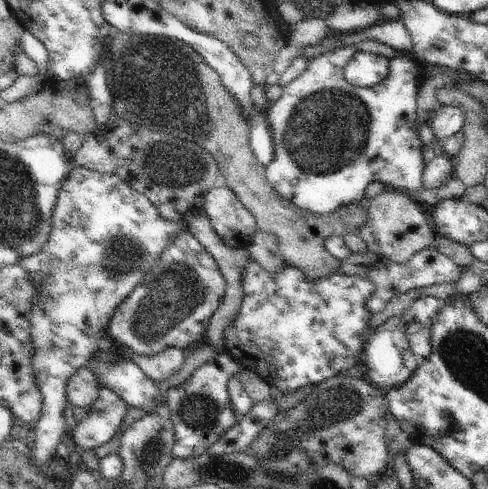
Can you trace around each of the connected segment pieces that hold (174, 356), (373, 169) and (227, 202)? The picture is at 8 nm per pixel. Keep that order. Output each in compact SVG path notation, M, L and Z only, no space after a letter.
M120 346L126 357L133 360L154 384L170 378L186 360L186 352L178 348L166 348L162 354L156 356L144 356L138 352L132 352L128 346Z
M350 45L315 57L311 64L295 80L292 80L282 88L282 96L271 102L269 109L266 111L267 124L271 128L275 145L275 156L270 164L265 166L265 178L272 184L274 190L276 190L280 196L292 201L297 207L306 209L318 216L330 214L330 212L334 212L334 210L342 206L360 204L362 198L364 198L364 192L366 192L368 184L372 184L372 182L382 182L382 184L385 184L390 190L394 189L405 192L408 190L422 190L423 188L423 168L425 167L426 161L422 156L422 151L425 145L418 135L419 130L416 130L416 116L418 116L418 114L416 114L416 110L418 110L416 97L418 96L418 92L420 92L419 88L425 80L425 64L421 63L416 57L413 57L412 53L409 55L402 53L402 56L389 59L390 68L384 80L381 80L372 87L354 87L344 79L343 73L348 62L353 60L357 52L358 50L356 50L355 46Z
M221 184L202 198L204 212L223 243L237 249L247 248L257 230L256 220L237 194Z

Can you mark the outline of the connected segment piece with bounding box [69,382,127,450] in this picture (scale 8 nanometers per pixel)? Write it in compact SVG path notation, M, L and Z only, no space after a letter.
M100 382L98 388L98 398L88 408L88 416L69 432L75 444L84 450L95 450L108 442L120 428L127 412L126 402L114 390Z

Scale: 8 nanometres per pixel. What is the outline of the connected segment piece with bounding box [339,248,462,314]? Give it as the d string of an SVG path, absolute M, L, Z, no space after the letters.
M436 248L424 249L404 263L394 262L386 256L380 256L368 250L366 253L351 254L340 261L340 272L348 276L360 276L372 280L376 284L376 292L366 302L366 308L376 314L382 312L386 305L397 296L402 296L411 290L430 288L434 284L453 284L462 275L462 268L456 266L444 252Z

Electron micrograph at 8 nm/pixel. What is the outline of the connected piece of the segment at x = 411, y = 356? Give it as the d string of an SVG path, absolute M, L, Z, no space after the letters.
M394 315L378 328L368 334L365 339L363 360L368 368L368 378L372 384L380 387L386 393L392 387L404 384L424 359L411 349L407 322Z

